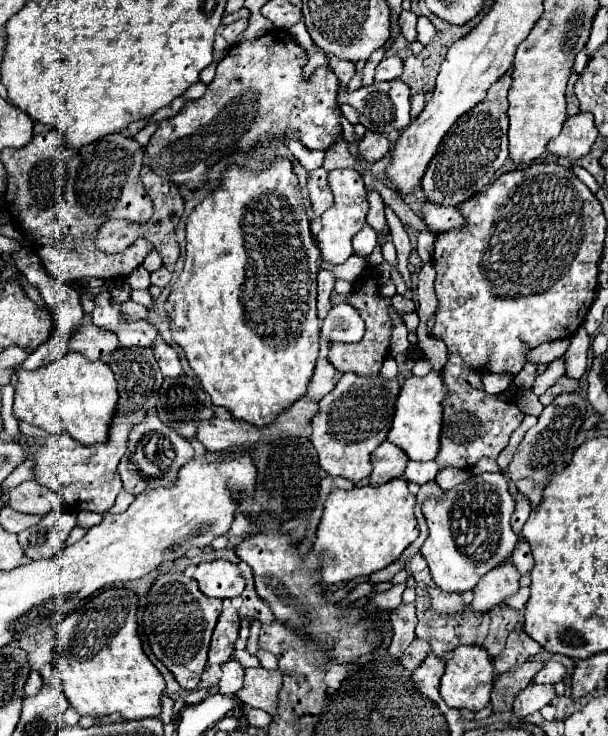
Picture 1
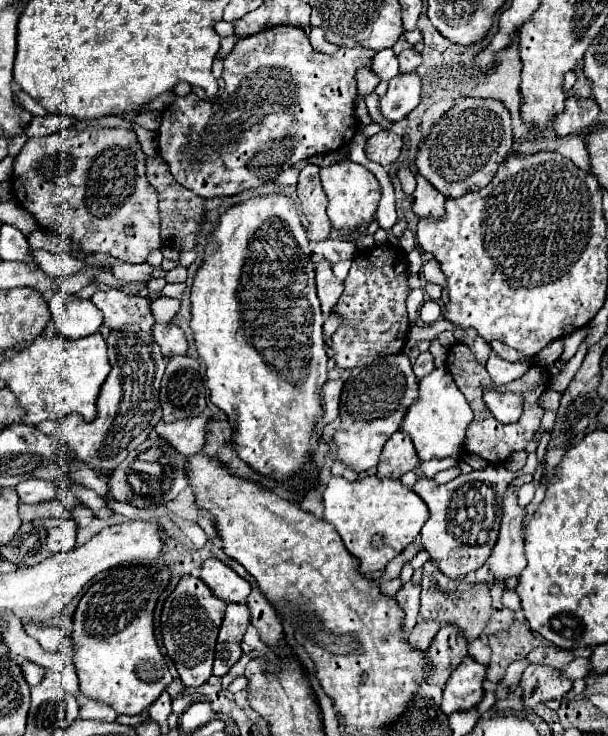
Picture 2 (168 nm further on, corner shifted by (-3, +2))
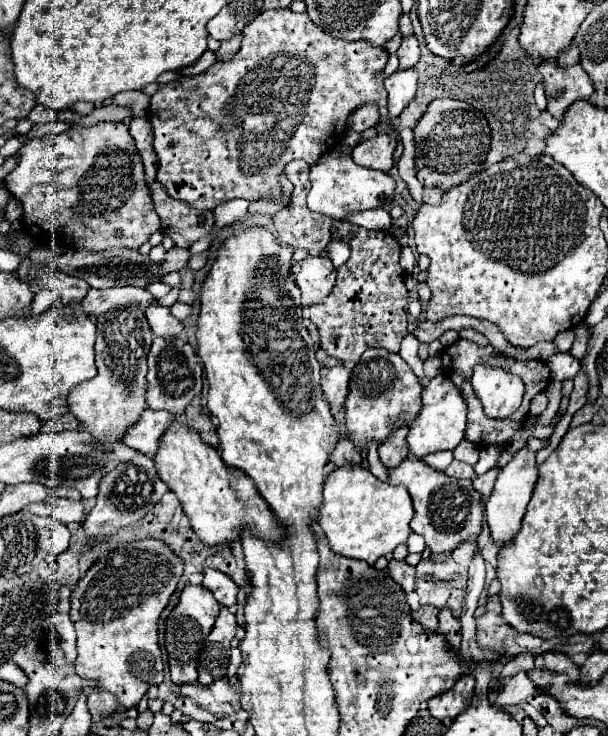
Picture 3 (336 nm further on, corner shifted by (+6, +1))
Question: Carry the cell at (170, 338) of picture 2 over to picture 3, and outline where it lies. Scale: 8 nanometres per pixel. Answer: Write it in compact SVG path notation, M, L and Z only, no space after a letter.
M151 302L145 310L145 316L151 324L153 334L157 334L157 336L175 338L183 332L183 324L169 312L167 306L161 306L159 302Z

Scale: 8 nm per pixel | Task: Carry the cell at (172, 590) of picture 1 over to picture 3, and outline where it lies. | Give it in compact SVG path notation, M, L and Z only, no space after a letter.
M187 584L181 592L179 604L167 618L167 634L165 634L165 648L169 652L169 666L171 666L171 680L175 684L191 684L197 680L197 658L205 638L209 636L215 618L219 616L219 602L213 594L203 586Z

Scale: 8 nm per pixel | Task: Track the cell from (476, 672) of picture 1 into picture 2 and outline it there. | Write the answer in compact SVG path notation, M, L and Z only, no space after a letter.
M466 657L456 671L450 675L444 697L442 697L442 711L446 715L460 711L460 709L474 709L484 699L482 683L486 679L486 665Z

